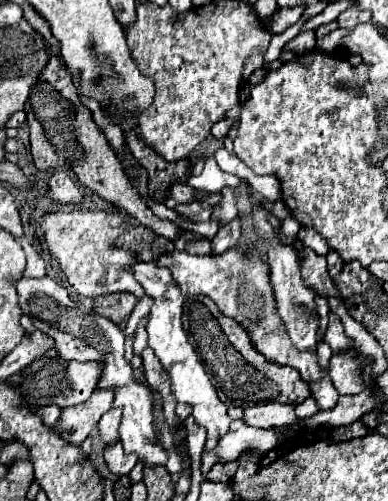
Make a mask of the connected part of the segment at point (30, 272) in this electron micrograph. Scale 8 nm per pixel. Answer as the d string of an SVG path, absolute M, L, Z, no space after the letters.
M21 238L17 242L23 246L23 250L27 254L27 268L23 272L25 278L43 278L45 276L45 262L43 262L43 258L35 252L35 248L27 242L27 238Z

